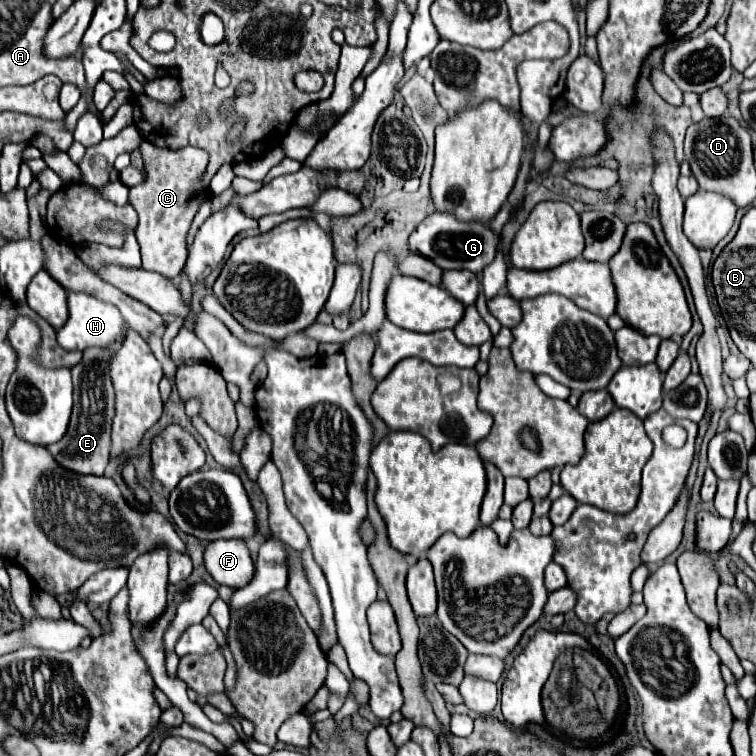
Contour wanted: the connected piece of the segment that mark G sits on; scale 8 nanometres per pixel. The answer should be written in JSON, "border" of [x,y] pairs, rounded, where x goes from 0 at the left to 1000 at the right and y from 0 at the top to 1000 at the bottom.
{"border":[[[595,282],[566,284],[540,313],[542,332],[574,345],[582,356],[619,356],[624,361],[635,361],[653,343],[656,321],[659,311],[651,308],[646,298],[611,295],[603,292],[603,287],[598,287]]]}

